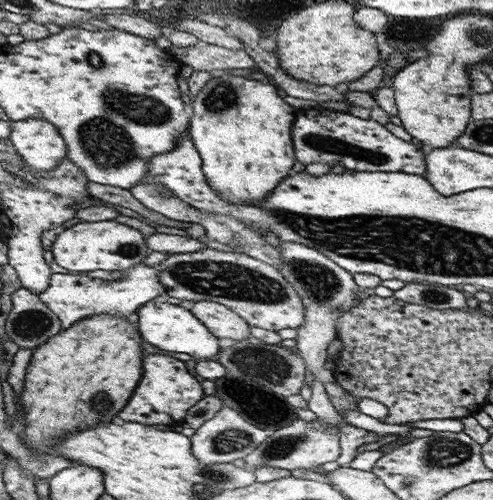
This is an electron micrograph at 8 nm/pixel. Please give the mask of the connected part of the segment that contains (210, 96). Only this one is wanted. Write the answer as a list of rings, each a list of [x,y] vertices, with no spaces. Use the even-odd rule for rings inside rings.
[[[213,71],[210,80],[192,98],[190,135],[203,160],[202,172],[225,201],[257,205],[292,170],[295,149],[292,130],[296,110],[278,96],[278,91],[276,85],[264,78],[249,79],[228,71]]]

